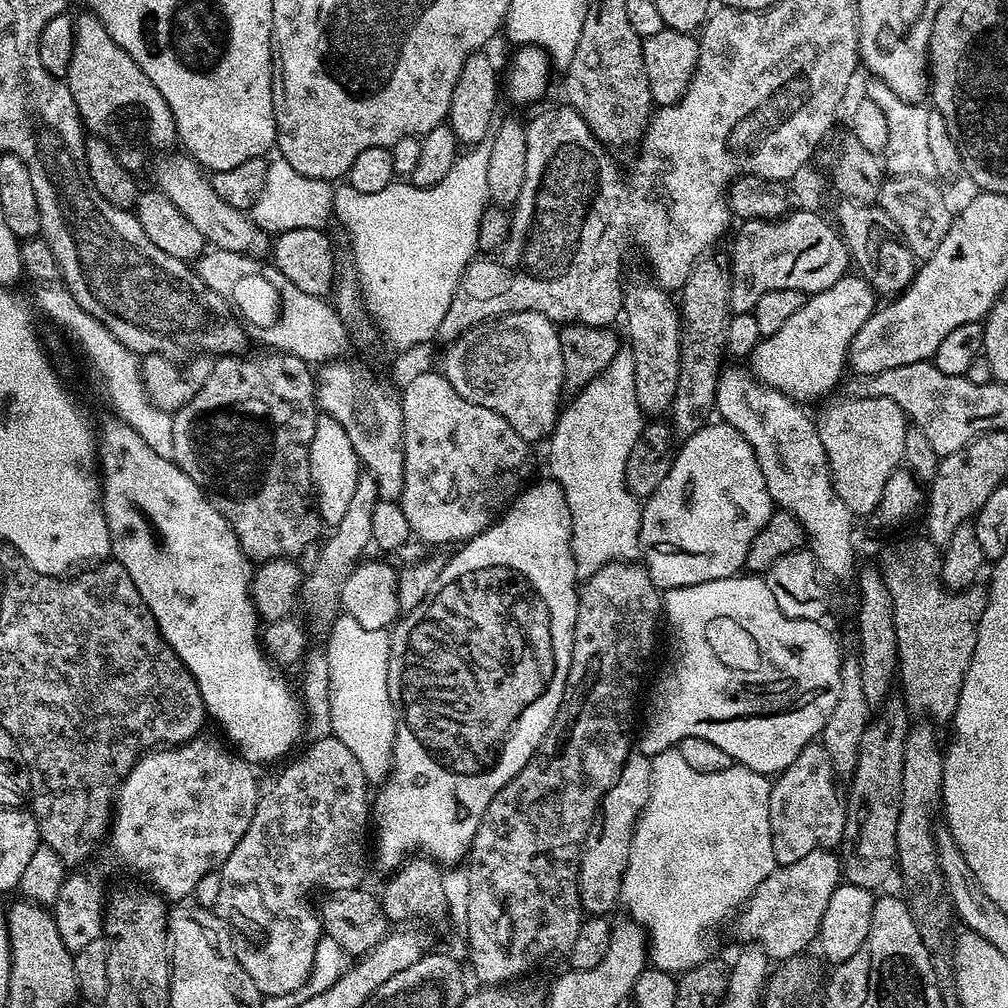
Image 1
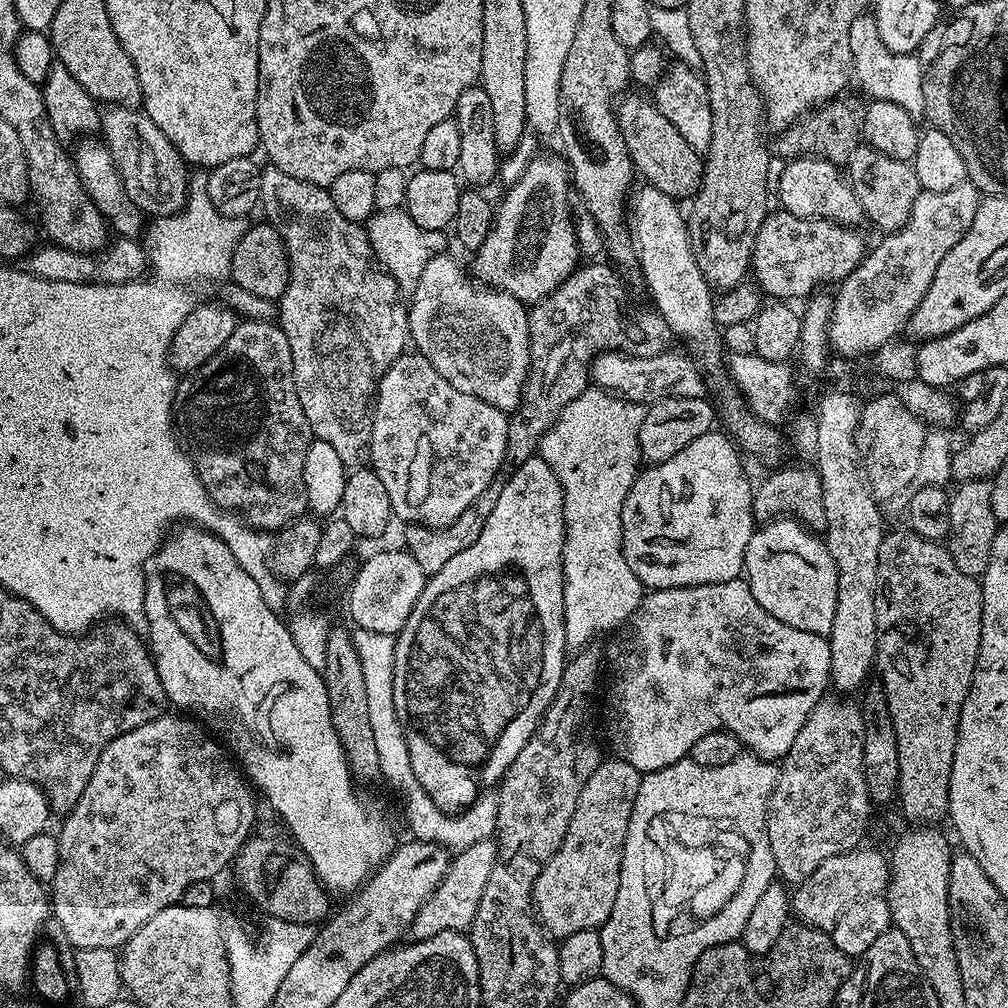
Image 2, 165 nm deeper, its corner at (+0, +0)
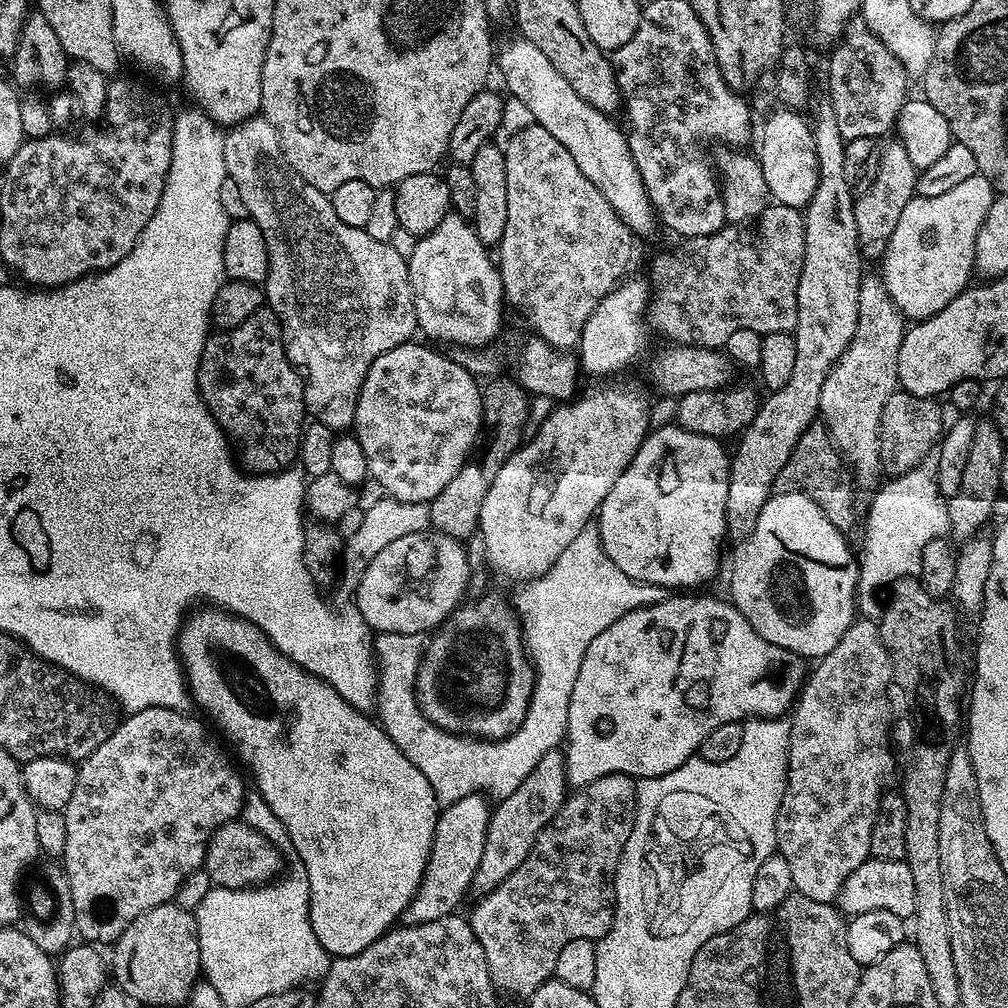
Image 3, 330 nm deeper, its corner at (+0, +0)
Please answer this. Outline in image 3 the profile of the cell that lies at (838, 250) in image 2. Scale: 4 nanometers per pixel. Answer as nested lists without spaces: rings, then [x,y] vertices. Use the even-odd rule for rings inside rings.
[[[898,142],[885,143],[881,154],[880,168],[876,177],[865,192],[855,197],[852,209],[854,222],[858,222],[858,238],[860,251],[865,257],[883,257],[886,246],[890,242],[890,234],[894,234],[894,226],[898,226],[898,218],[906,202],[916,195],[916,178],[918,170],[914,162],[910,162],[910,154],[906,154],[906,146]]]

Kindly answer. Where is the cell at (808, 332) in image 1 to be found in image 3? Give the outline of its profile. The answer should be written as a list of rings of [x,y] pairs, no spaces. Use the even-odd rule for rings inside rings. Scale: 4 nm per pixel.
[[[982,175],[966,178],[938,198],[913,196],[902,215],[882,257],[882,279],[894,306],[909,321],[925,320],[950,306],[958,293],[969,287],[976,266],[978,230],[994,199],[994,189]]]

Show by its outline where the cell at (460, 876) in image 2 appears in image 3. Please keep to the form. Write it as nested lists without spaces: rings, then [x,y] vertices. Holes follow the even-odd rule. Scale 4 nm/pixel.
[[[551,748],[549,752],[542,754],[538,766],[534,766],[530,774],[526,774],[522,786],[518,786],[514,794],[503,797],[497,803],[500,804],[497,808],[495,805],[491,809],[486,830],[486,850],[482,850],[480,869],[472,880],[471,891],[476,892],[477,897],[486,895],[506,882],[506,878],[510,878],[510,874],[514,874],[514,870],[518,870],[522,862],[526,862],[526,854],[530,854],[538,834],[555,818],[569,795],[564,753],[560,748]]]

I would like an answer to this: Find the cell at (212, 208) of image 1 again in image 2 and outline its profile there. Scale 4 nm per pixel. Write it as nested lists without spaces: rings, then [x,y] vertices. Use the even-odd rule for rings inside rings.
[[[112,106],[107,110],[100,117],[100,132],[114,158],[122,186],[130,194],[130,202],[152,218],[181,212],[188,202],[190,168],[180,157],[180,151],[143,110],[132,106]]]

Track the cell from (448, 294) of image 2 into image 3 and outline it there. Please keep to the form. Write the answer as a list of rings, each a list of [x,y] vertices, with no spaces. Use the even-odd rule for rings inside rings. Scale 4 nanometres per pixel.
[[[449,214],[434,227],[432,233],[426,233],[417,239],[414,250],[406,259],[416,311],[416,326],[421,333],[425,332],[429,336],[429,341],[441,340],[444,344],[452,344],[451,346],[484,350],[499,334],[506,301],[500,269],[497,261],[488,257],[488,252],[489,249],[480,241],[471,223],[465,217],[455,214]]]

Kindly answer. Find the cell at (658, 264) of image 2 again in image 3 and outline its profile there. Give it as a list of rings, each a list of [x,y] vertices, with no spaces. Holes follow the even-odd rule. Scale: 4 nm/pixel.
[[[515,39],[498,52],[498,72],[504,75],[507,95],[524,104],[525,110],[532,115],[531,119],[566,146],[578,170],[582,170],[582,174],[586,174],[586,178],[602,190],[602,198],[614,206],[631,232],[637,237],[650,235],[658,228],[656,212],[646,194],[646,186],[642,186],[642,174],[638,174],[638,166],[634,166],[625,129],[621,125],[619,128],[609,113],[600,112],[590,106],[590,102],[582,102],[582,98],[578,98],[578,93],[570,87],[570,82],[554,70],[554,65],[548,61],[546,54],[542,54],[542,50],[538,50],[538,46],[534,46],[534,42]]]

